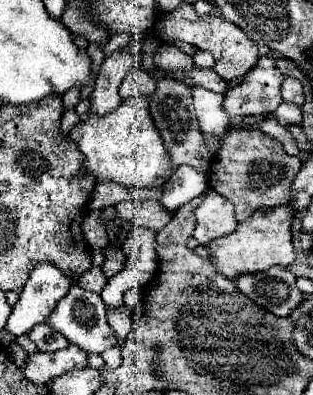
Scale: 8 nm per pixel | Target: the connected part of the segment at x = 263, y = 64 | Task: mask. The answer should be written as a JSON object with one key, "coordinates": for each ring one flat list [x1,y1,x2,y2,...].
{"coordinates":[[260,58,258,64,248,72,246,80,224,94,224,112,230,118,272,114,282,102,282,80,284,76,276,72,276,68,272,68,272,60]]}

